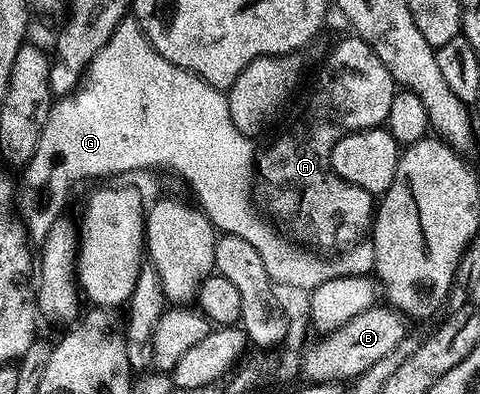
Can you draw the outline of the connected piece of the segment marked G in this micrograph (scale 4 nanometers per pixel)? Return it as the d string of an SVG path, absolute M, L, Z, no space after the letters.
M127 17L120 21L120 25L116 25L116 29L112 33L112 37L108 37L108 41L104 45L104 49L100 49L100 53L96 53L96 57L92 57L92 61L86 67L86 73L82 76L81 82L68 95L63 95L51 106L48 113L48 121L44 125L44 129L40 133L40 145L36 145L36 153L32 153L32 157L26 163L24 170L21 172L22 183L20 179L20 194L16 199L16 211L20 216L20 222L26 229L26 238L31 244L40 245L48 237L52 225L56 225L56 221L63 218L66 207L66 198L70 195L74 183L78 183L81 179L102 179L105 175L122 175L125 171L154 171L159 167L162 171L171 171L174 175L179 175L184 182L190 186L190 191L195 195L197 206L201 207L202 212L210 218L210 223L222 235L235 235L244 241L248 241L248 245L252 245L252 249L256 249L256 253L260 253L260 261L264 261L264 269L268 273L268 277L274 284L286 285L292 287L299 293L309 293L314 288L320 286L324 281L335 279L336 277L344 277L345 275L370 275L374 269L374 245L373 242L363 241L355 243L352 247L347 247L345 251L335 254L333 257L323 257L321 254L309 255L306 251L297 251L288 240L282 235L277 235L264 220L258 216L258 211L254 208L254 199L250 196L250 186L256 183L256 147L252 144L251 136L240 133L240 129L236 129L236 125L232 125L232 113L228 109L228 101L226 95L215 89L212 85L208 85L198 75L193 75L191 71L184 70L183 67L177 67L168 62L164 57L160 57L160 53L156 53L156 49L148 41L148 37L140 29L138 20L133 17Z

